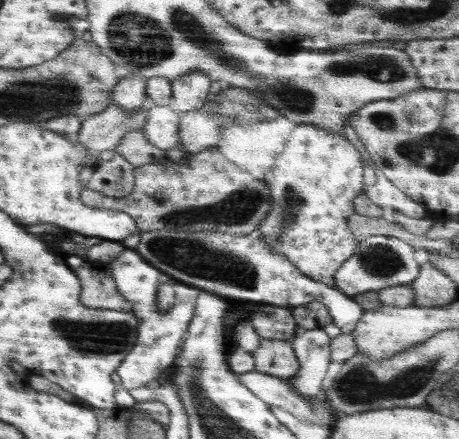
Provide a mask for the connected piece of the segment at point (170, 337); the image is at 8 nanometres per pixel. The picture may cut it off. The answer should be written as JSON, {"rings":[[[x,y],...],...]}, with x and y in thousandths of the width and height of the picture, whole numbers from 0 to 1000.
{"rings":[[[272,565],[266,574],[235,599],[244,631],[253,640],[257,667],[283,686],[285,708],[292,708],[301,731],[301,768],[292,790],[277,804],[253,850],[266,866],[264,879],[251,888],[251,909],[257,925],[275,934],[285,913],[279,902],[283,886],[318,879],[327,868],[344,863],[353,845],[375,834],[388,809],[392,784],[405,763],[410,738],[423,722],[425,688],[381,688],[366,711],[344,708],[340,665],[344,658],[342,636],[346,617],[327,599],[312,592],[298,567]]]}

